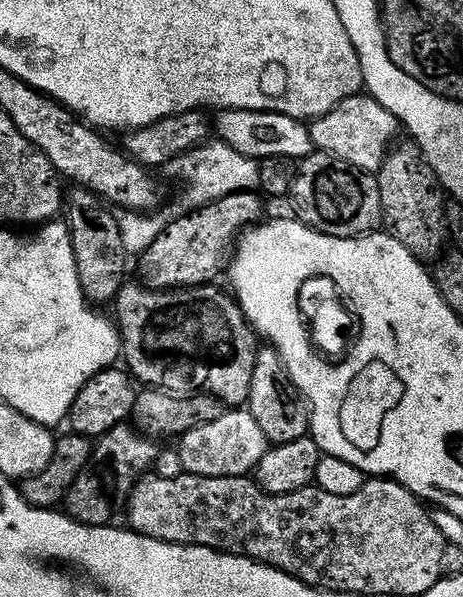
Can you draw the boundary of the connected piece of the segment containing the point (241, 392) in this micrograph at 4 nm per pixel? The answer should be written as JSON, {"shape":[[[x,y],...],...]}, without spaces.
{"shape":[[[214,283],[159,293],[141,284],[133,284],[123,284],[116,296],[120,353],[123,358],[126,356],[124,365],[131,378],[151,389],[165,389],[176,397],[188,397],[200,392],[216,398],[226,407],[245,406],[248,387],[252,383],[256,334],[233,296],[225,288],[217,289]]]}

